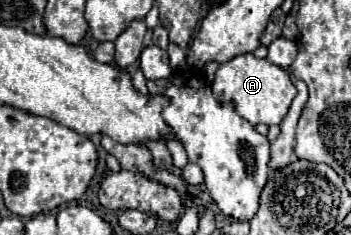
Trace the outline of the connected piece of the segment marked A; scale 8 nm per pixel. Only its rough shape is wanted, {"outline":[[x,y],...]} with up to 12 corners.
{"outline":[[242,54],[212,92],[250,124],[284,120],[296,88],[284,68]]}

